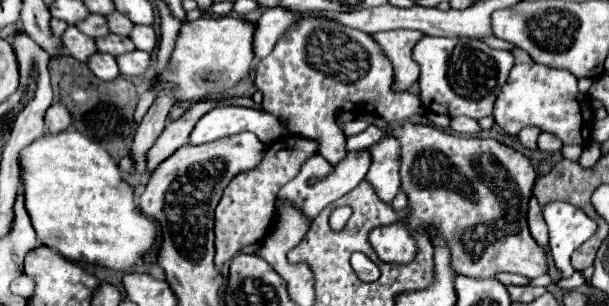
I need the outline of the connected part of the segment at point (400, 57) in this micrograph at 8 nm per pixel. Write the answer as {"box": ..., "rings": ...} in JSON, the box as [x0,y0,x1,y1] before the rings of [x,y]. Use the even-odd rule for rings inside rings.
{"box":[373,30,423,90],"rings":[[[391,30],[373,34],[375,42],[383,48],[395,70],[395,90],[407,90],[419,78],[419,64],[413,60],[413,48],[423,32],[419,30]]]}

